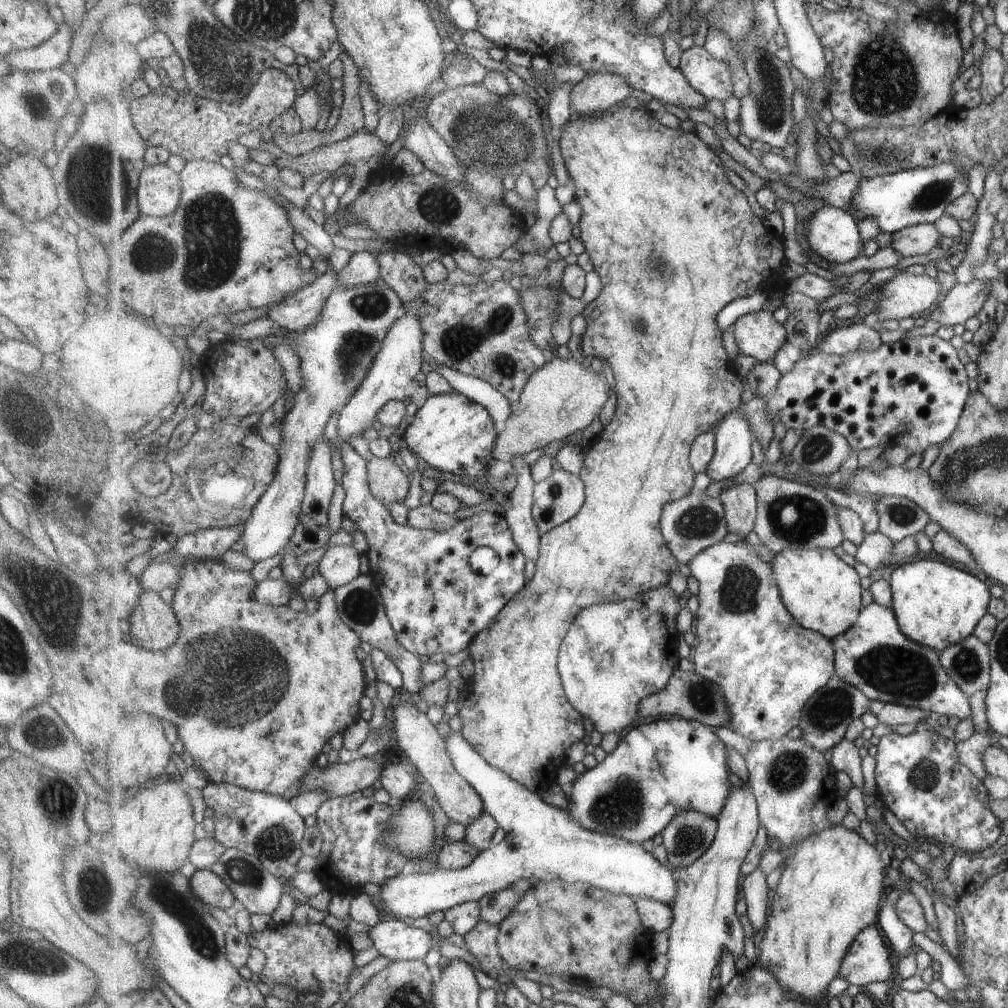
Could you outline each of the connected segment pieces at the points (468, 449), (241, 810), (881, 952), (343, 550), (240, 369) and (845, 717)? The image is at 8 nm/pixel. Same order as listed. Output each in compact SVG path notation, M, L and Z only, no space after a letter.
M453 391L430 396L407 426L403 439L408 449L431 467L477 480L495 464L493 448L499 433L500 429L483 405Z
M212 783L202 789L203 796L206 799L207 807L214 811L212 819L215 823L216 830L213 837L223 844L227 849L238 849L246 854L259 858L260 864L279 880L291 879L295 874L299 873L299 860L303 852L301 852L301 842L305 836L305 818L293 808L290 800L283 796L267 794L267 792L257 792L239 788L232 783Z
M869 926L849 948L839 972L849 985L864 988L873 982L889 981L893 976L891 950L881 932L877 926Z
M333 546L326 550L319 569L331 589L335 590L357 580L366 570L366 560L352 546Z
M265 338L252 339L253 344L246 346L244 342L227 340L210 345L208 352L201 358L203 362L199 368L205 374L207 382L207 398L203 409L221 416L237 416L245 418L251 414L267 412L281 396L289 398L287 378L281 360L275 356L273 347L267 346Z
M833 676L827 686L817 690L803 708L800 728L807 744L819 752L829 752L846 738L849 726L865 712L870 712L872 701L857 686L848 684L839 676Z

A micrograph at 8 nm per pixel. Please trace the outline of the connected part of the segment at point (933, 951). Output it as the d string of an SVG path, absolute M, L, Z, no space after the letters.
M915 934L915 944L921 946L922 951L927 952L933 960L937 961L941 966L941 972L939 974L939 980L942 982L944 987L948 988L949 991L963 990L967 988L967 980L963 969L960 967L958 962L953 958L953 954L943 948L943 944L937 944L925 936L925 934Z

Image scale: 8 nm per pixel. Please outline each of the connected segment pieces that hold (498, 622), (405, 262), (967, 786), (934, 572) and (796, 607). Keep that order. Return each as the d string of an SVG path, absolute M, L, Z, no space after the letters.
M625 106L610 107L605 112L597 114L579 114L573 116L571 110L570 119L560 130L560 148L566 171L577 184L579 190L578 204L581 207L581 219L577 226L582 232L582 242L585 252L589 255L594 266L593 270L601 279L602 288L599 296L591 302L591 306L583 312L586 320L586 332L582 335L580 344L583 355L588 360L596 357L601 360L604 368L612 379L613 390L617 398L615 413L611 422L589 444L583 446L585 450L585 464L579 474L586 486L585 505L579 514L571 518L563 525L553 528L550 532L542 534L541 554L537 558L536 571L531 580L524 586L512 602L500 613L500 616L481 635L472 641L468 647L470 656L474 662L474 674L468 679L467 700L458 713L463 723L463 736L481 754L485 761L494 768L507 773L519 784L532 791L540 793L546 790L556 780L560 767L566 766L565 752L573 746L585 740L588 735L585 732L585 718L571 705L563 690L559 665L561 644L569 635L570 629L576 622L577 616L592 605L603 603L617 603L629 598L637 598L638 595L649 590L668 586L671 575L678 571L679 562L668 548L665 541L661 518L664 509L674 501L680 500L691 493L696 471L692 466L692 447L695 440L705 432L711 432L713 426L723 415L735 411L741 404L743 394L738 376L731 372L727 350L724 346L724 331L719 327L717 316L725 306L739 298L751 297L757 290L763 290L769 286L767 280L772 272L782 276L781 268L786 264L784 254L784 237L777 235L773 230L763 226L764 220L759 220L753 215L751 204L747 196L740 192L729 182L725 167L721 158L697 136L696 132L683 132L683 130L671 129L663 126L655 116L646 108L641 110L625 108Z
M373 250L365 252L375 252L381 260L383 270L381 272L385 284L395 290L403 302L409 302L413 298L419 298L421 292L429 286L425 280L423 267L417 262L413 262L411 256L403 252L383 252L383 250Z
M920 722L915 732L908 736L887 734L880 738L878 753L876 754L876 787L878 796L896 818L904 825L911 835L926 838L929 843L944 850L955 846L959 852L981 852L994 842L999 843L1001 824L993 814L993 798L987 792L985 784L977 778L967 766L959 762L957 754L957 740L939 735L935 728L926 722Z
M931 558L898 564L891 575L890 584L891 607L897 614L901 631L911 640L933 648L939 654L972 636L979 620L988 614L993 600L987 582L966 571L957 570L953 564L949 566Z
M821 548L788 549L774 556L771 562L785 607L805 629L819 632L831 640L843 636L857 624L863 610L861 576L854 567L845 564L833 550Z

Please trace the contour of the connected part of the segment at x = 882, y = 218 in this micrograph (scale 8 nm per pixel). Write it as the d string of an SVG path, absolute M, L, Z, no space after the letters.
M937 162L935 166L925 166L925 168L913 168L913 170L903 170L889 175L873 177L861 180L859 192L853 198L853 210L850 214L857 220L871 218L879 226L879 230L895 235L906 227L921 225L924 223L933 224L937 222L947 208L955 200L970 192L970 178L967 178L955 164L951 162Z

